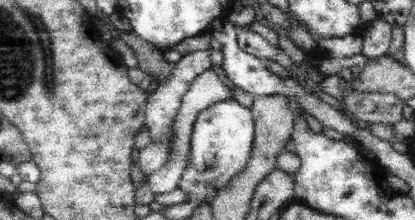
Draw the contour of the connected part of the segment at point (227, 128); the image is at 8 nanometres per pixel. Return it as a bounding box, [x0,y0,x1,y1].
[176,98,254,203]

